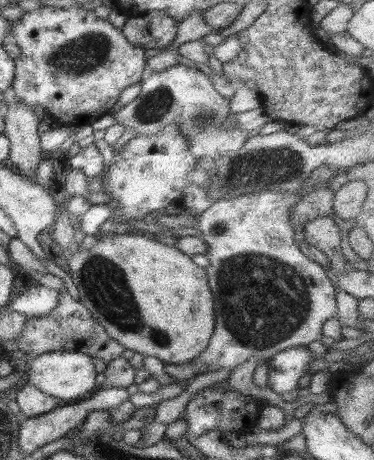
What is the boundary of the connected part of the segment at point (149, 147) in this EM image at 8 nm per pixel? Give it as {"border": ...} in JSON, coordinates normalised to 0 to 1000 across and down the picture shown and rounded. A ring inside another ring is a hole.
{"border":[[[447,272],[412,293],[372,293],[353,300],[332,313],[321,330],[302,333],[297,350],[289,354],[289,370],[275,374],[275,417],[294,420],[294,443],[321,463],[334,478],[374,478],[414,454],[444,450],[460,437],[487,441],[489,415],[495,407],[513,398],[511,376],[519,357],[529,354],[535,343],[503,330],[500,307],[489,293],[481,293],[468,272]]]}

